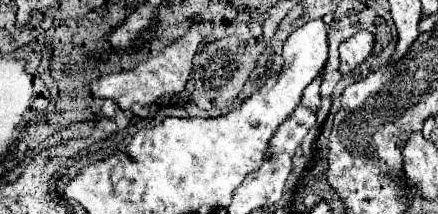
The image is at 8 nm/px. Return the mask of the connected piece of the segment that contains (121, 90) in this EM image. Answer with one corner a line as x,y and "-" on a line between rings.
205,22
205,24
193,24
191,30
175,40
171,46
163,48
157,56
149,58
147,62
141,62
137,68
129,70
129,72
119,72
119,74
109,74
105,78
93,80
91,82
91,92
95,98
111,98
117,102
117,106
121,110
131,110
137,116
147,116
149,114
149,106
161,98
161,96
175,96
179,92
183,92
187,80
189,80
189,72
191,72
191,64
193,64
193,56
199,48
199,44
203,42
203,38
207,34
211,34
213,24

